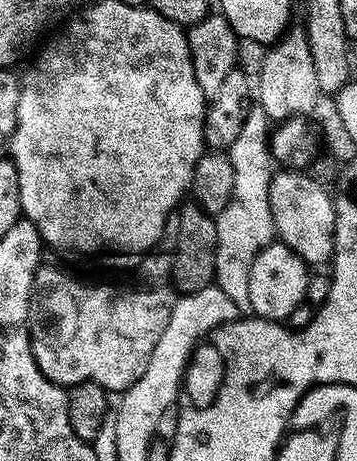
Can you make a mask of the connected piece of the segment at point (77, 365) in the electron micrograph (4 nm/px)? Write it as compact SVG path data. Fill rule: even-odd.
M160 252L152 253L144 257L138 263L135 275L128 282L82 282L79 278L74 278L71 274L66 274L63 270L46 270L40 268L35 271L35 284L31 288L31 313L29 315L29 329L31 331L31 351L35 357L35 363L41 368L45 377L55 382L58 386L70 388L83 381L95 381L104 387L108 392L122 392L128 390L145 372L149 364L149 356L153 356L153 348L157 348L157 340L161 340L161 332L165 332L165 324L169 324L169 316L175 307L177 291L171 280L171 263L172 259L167 258Z

